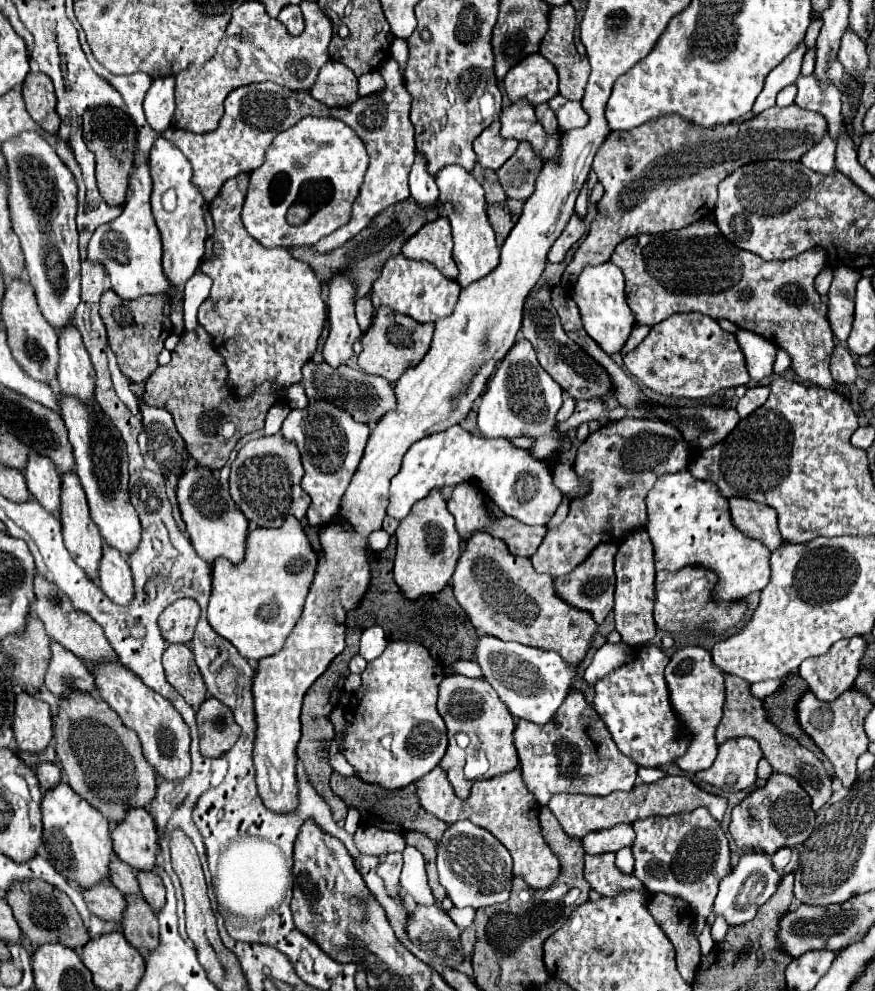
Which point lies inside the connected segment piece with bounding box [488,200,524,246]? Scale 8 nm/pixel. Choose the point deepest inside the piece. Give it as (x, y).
(502, 216)

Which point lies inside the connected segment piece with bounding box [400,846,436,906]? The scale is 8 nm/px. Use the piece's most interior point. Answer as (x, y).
(413, 879)

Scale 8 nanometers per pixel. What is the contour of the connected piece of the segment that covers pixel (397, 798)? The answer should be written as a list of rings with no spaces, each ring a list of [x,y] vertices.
[[[332,772],[332,778],[330,778],[330,786],[332,790],[348,804],[348,806],[354,806],[360,810],[362,818],[360,818],[360,824],[364,826],[376,826],[376,828],[382,828],[382,830],[394,830],[394,832],[408,832],[408,830],[416,830],[416,832],[422,832],[426,834],[428,838],[432,838],[434,842],[440,842],[442,834],[446,832],[448,824],[444,824],[440,818],[436,818],[434,814],[426,812],[424,808],[420,808],[420,802],[418,802],[418,796],[416,796],[416,784],[412,786],[406,786],[406,788],[400,788],[400,790],[384,790],[382,786],[376,786],[376,784],[368,784],[360,778],[346,778],[338,772]]]

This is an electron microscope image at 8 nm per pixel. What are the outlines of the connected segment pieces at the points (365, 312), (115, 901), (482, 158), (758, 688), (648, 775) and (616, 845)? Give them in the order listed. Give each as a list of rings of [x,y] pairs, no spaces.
[[[368,296],[358,298],[356,300],[356,318],[358,318],[362,332],[368,330],[368,324],[372,324],[372,314],[374,314],[374,306],[370,304],[370,298]]]
[[[110,880],[96,884],[96,888],[84,890],[84,900],[88,904],[88,910],[100,920],[122,924],[126,898],[116,890],[116,886]]]
[[[492,122],[476,140],[474,140],[474,152],[478,154],[478,162],[484,168],[498,170],[516,150],[518,142],[508,140],[500,136],[500,124]]]
[[[782,678],[776,682],[760,682],[760,684],[750,684],[750,694],[754,694],[756,698],[764,698],[772,692],[776,692],[782,686]]]
[[[638,768],[638,778],[644,782],[644,784],[650,784],[650,782],[656,782],[660,780],[662,776],[666,776],[664,770],[652,770],[652,768]]]
[[[630,824],[614,826],[608,830],[588,832],[582,840],[584,850],[588,854],[604,854],[604,852],[618,852],[624,846],[632,846],[634,842],[634,830]]]

